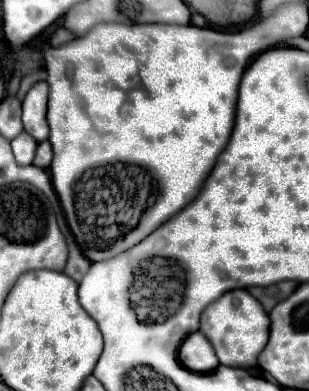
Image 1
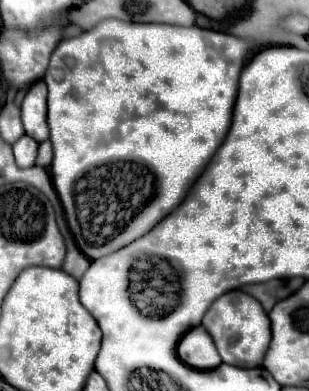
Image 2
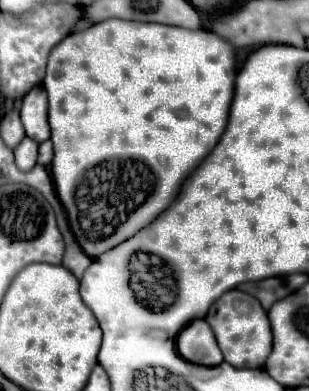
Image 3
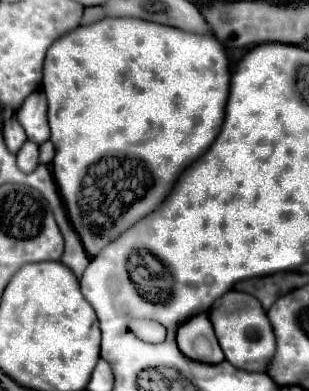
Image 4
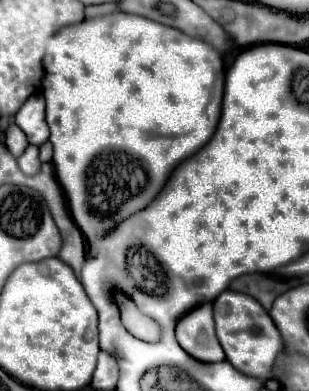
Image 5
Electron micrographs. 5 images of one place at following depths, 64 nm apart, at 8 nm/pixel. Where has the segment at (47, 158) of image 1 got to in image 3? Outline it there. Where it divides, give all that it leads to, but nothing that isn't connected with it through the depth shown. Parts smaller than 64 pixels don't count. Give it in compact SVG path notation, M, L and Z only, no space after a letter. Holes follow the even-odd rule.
M46 140L40 144L40 150L38 150L38 164L42 166L48 166L52 162L52 142Z

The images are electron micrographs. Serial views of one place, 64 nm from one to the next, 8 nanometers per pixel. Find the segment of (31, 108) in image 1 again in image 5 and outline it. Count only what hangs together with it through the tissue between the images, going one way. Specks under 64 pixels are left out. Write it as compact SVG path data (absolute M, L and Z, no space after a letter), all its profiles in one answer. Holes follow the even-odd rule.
M40 92L32 94L16 114L16 124L24 130L30 144L44 144L50 136L46 116L44 116L44 96Z

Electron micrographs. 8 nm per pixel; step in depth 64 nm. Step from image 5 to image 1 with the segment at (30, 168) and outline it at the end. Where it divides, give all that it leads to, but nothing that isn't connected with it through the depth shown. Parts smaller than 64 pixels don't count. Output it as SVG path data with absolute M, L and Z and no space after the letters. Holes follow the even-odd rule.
M20 132L20 134L12 140L12 150L14 150L16 162L22 164L22 166L32 164L32 160L34 160L34 152L36 152L36 146L38 146L38 142L36 142L30 134Z

